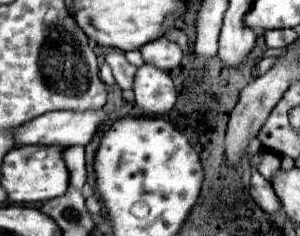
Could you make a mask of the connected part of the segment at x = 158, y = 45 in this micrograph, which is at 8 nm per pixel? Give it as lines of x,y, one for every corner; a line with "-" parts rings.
164,37
142,45
140,53
142,53
142,59
146,63
152,63
158,69
164,69
164,71
178,67
180,61
182,61
182,49
176,43
166,41

